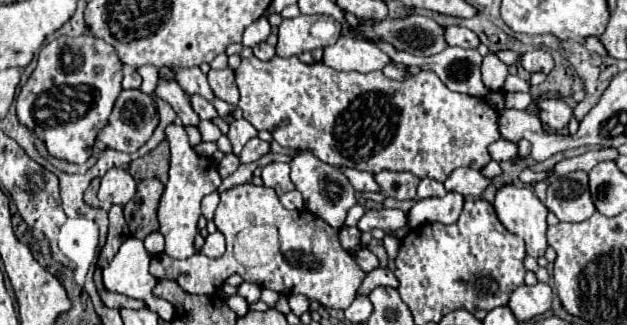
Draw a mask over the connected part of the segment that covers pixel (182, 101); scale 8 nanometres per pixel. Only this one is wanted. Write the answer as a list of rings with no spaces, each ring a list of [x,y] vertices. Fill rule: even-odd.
[[[159,78],[157,88],[155,88],[155,96],[165,100],[167,104],[171,104],[171,108],[177,112],[177,116],[183,120],[183,124],[191,124],[197,126],[199,118],[195,114],[195,110],[191,108],[187,94],[179,88],[179,84],[175,80],[169,78]]]

